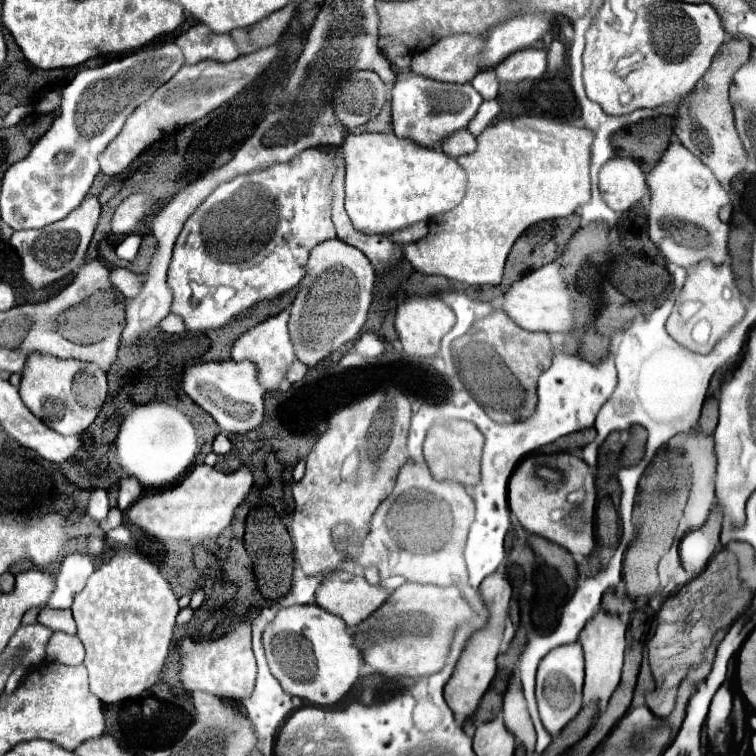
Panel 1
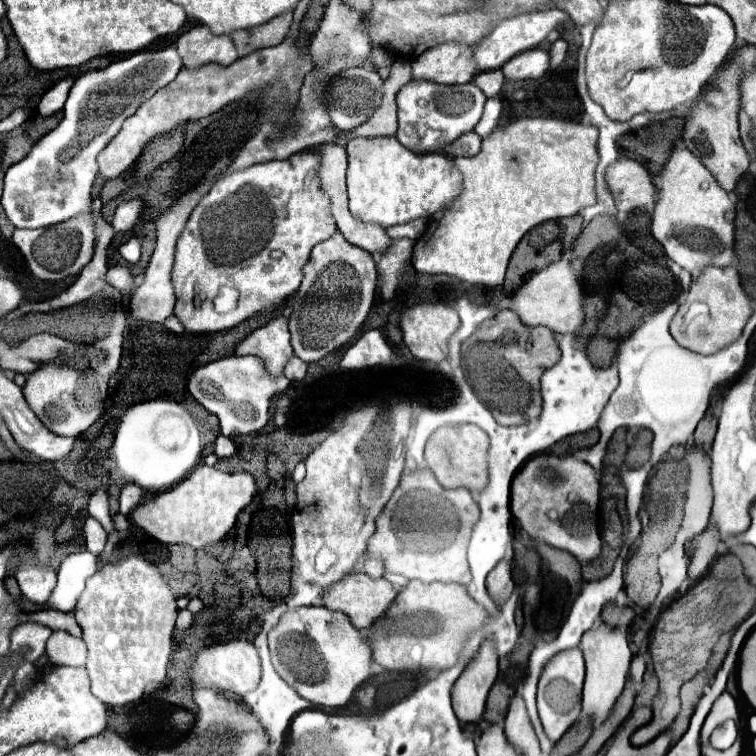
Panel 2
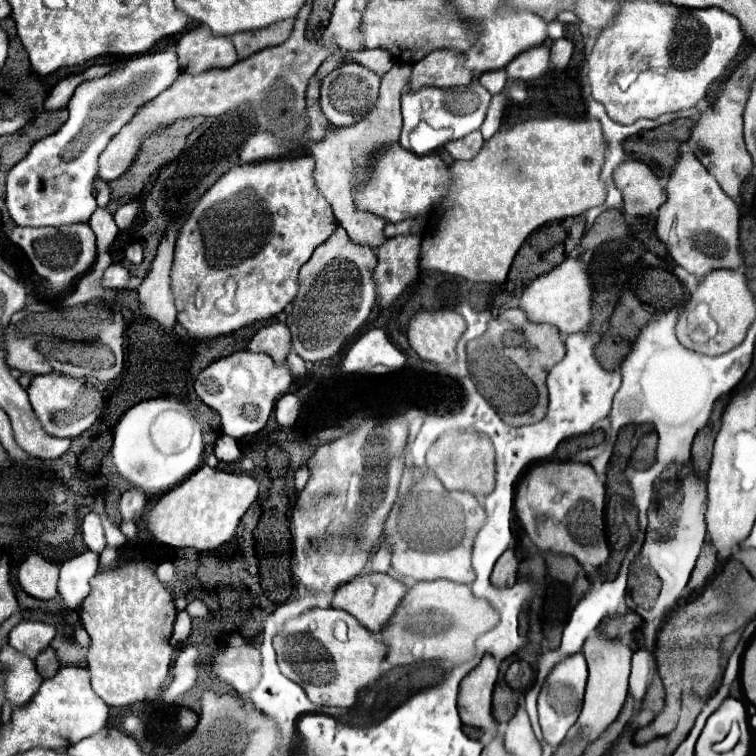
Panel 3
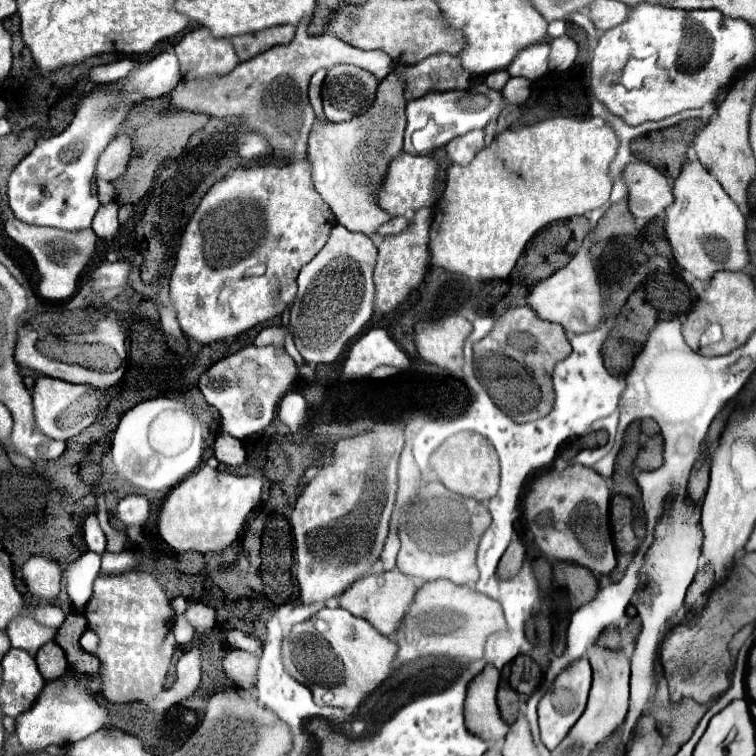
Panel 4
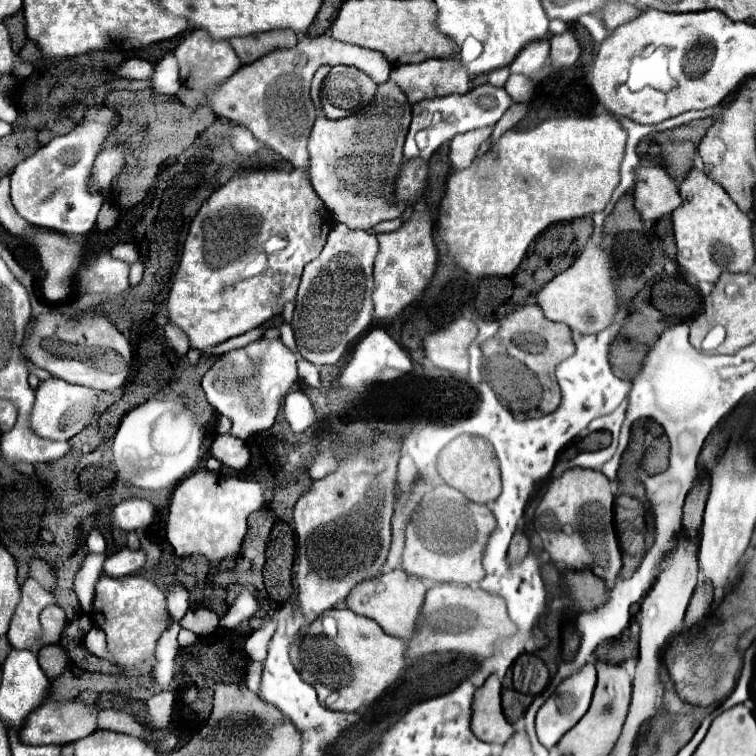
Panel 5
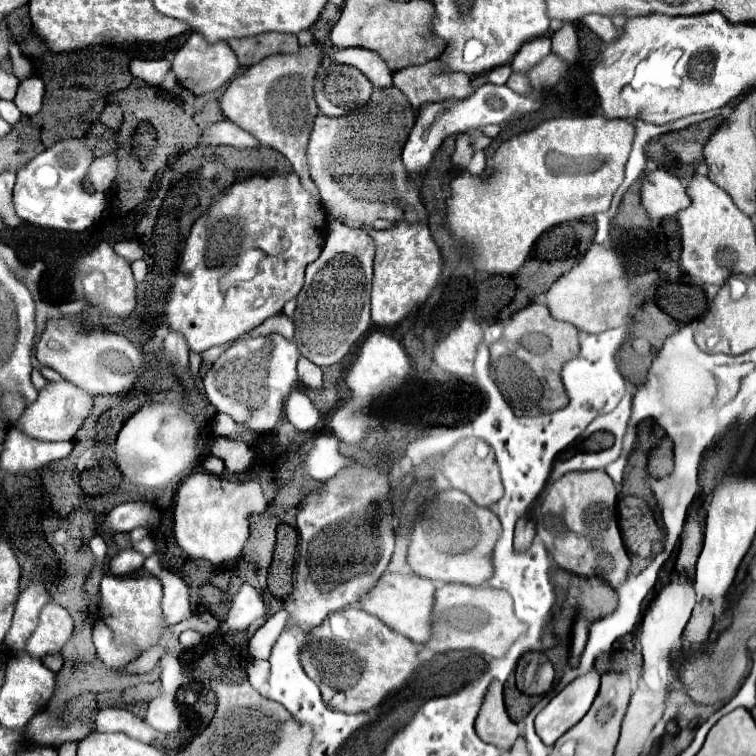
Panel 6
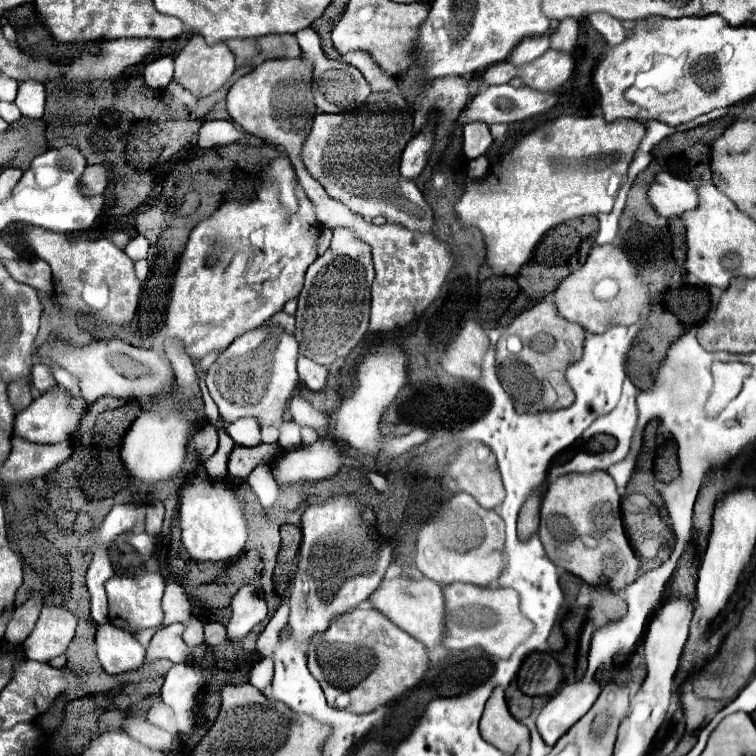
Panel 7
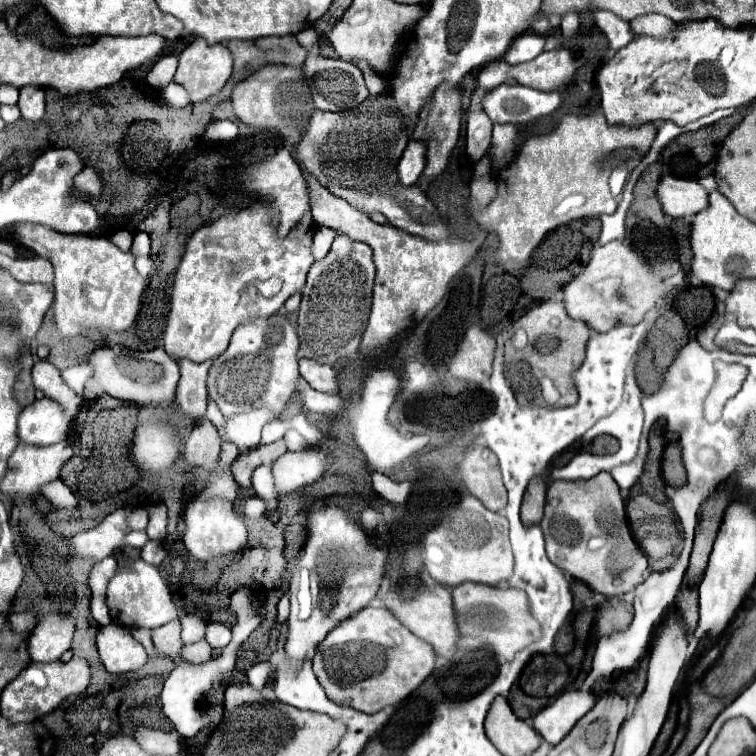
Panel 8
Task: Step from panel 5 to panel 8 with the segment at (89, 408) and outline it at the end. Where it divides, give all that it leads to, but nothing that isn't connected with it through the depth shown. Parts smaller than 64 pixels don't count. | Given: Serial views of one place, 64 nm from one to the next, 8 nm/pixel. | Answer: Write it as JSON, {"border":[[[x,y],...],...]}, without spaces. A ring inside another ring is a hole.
{"border":[[[40,398],[22,410],[18,418],[18,438],[26,444],[50,446],[66,440],[70,424],[72,420],[56,400]]]}

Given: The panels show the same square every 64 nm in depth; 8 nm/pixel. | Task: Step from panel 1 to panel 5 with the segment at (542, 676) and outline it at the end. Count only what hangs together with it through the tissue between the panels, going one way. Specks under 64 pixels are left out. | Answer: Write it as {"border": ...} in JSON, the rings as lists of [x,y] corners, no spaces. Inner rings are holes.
{"border":[[[592,660],[586,662],[578,672],[574,672],[572,676],[568,676],[566,680],[558,684],[556,692],[540,706],[538,716],[536,716],[536,732],[538,732],[538,740],[542,746],[554,748],[560,742],[560,738],[586,714],[594,686],[596,686],[596,668]]]}

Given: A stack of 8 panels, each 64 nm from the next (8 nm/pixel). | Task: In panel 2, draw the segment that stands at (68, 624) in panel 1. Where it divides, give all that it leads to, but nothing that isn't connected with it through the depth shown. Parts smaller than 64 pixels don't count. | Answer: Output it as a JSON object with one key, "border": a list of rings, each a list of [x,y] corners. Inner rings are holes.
{"border":[[[38,610],[32,614],[34,622],[40,622],[52,630],[64,630],[72,636],[80,636],[80,626],[74,620],[72,612],[60,612],[60,610]]]}

